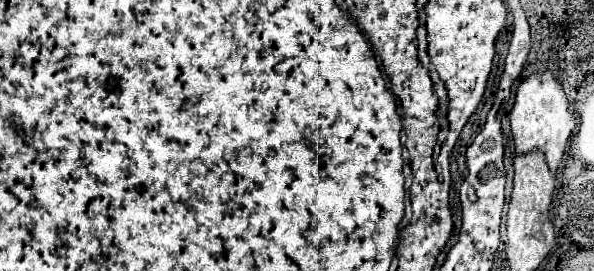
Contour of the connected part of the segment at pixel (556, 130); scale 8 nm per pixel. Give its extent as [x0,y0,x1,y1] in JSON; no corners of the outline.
[510,72,576,172]

